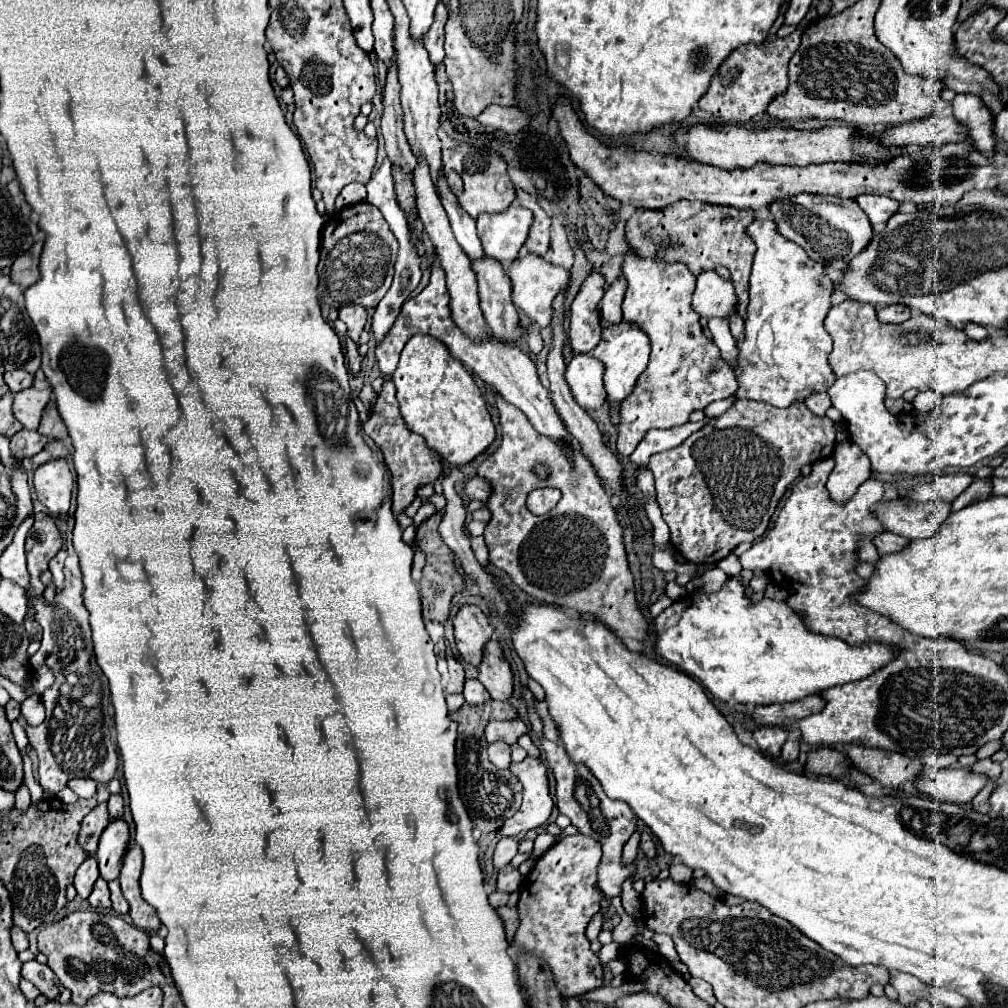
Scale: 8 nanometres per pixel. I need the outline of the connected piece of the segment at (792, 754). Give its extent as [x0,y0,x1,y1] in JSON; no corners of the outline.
[780,740,800,762]

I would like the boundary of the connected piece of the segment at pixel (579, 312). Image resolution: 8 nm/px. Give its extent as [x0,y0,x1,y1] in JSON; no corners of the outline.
[570,270,604,354]

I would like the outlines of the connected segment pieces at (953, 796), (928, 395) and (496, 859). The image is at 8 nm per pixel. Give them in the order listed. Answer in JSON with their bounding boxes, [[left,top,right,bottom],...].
[[914,768,988,804],[912,392,940,412],[492,838,518,870]]

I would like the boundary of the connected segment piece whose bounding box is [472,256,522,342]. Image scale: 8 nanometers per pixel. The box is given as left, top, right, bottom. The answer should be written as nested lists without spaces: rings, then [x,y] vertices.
[[[482,256],[472,260],[472,270],[478,280],[480,308],[492,336],[502,342],[518,342],[522,330],[518,328],[516,306],[510,302],[510,280],[506,278],[504,268],[498,260]]]

